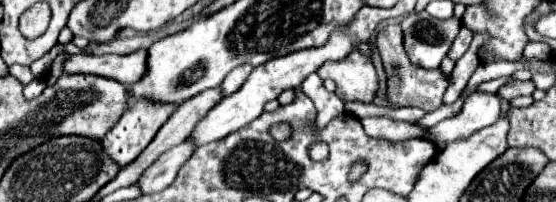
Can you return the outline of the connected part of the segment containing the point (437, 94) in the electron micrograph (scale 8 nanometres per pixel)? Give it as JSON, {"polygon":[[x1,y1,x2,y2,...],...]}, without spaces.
{"polygon":[[388,26,384,28,378,36,376,36,376,42,378,42,378,52,380,52,380,58,382,58,382,64,384,64,384,70,386,70,386,76,388,76,388,82,386,82,386,98,388,98,388,106,390,108,406,108,406,106,418,106,418,108,424,108,426,112,432,112,436,108,442,106,442,96,446,92,446,86,448,86,448,80,446,76,442,74,440,68,434,68,434,70,426,70,422,66,416,66,410,62,406,50,404,50,404,40,402,40,402,28,400,26]]}

